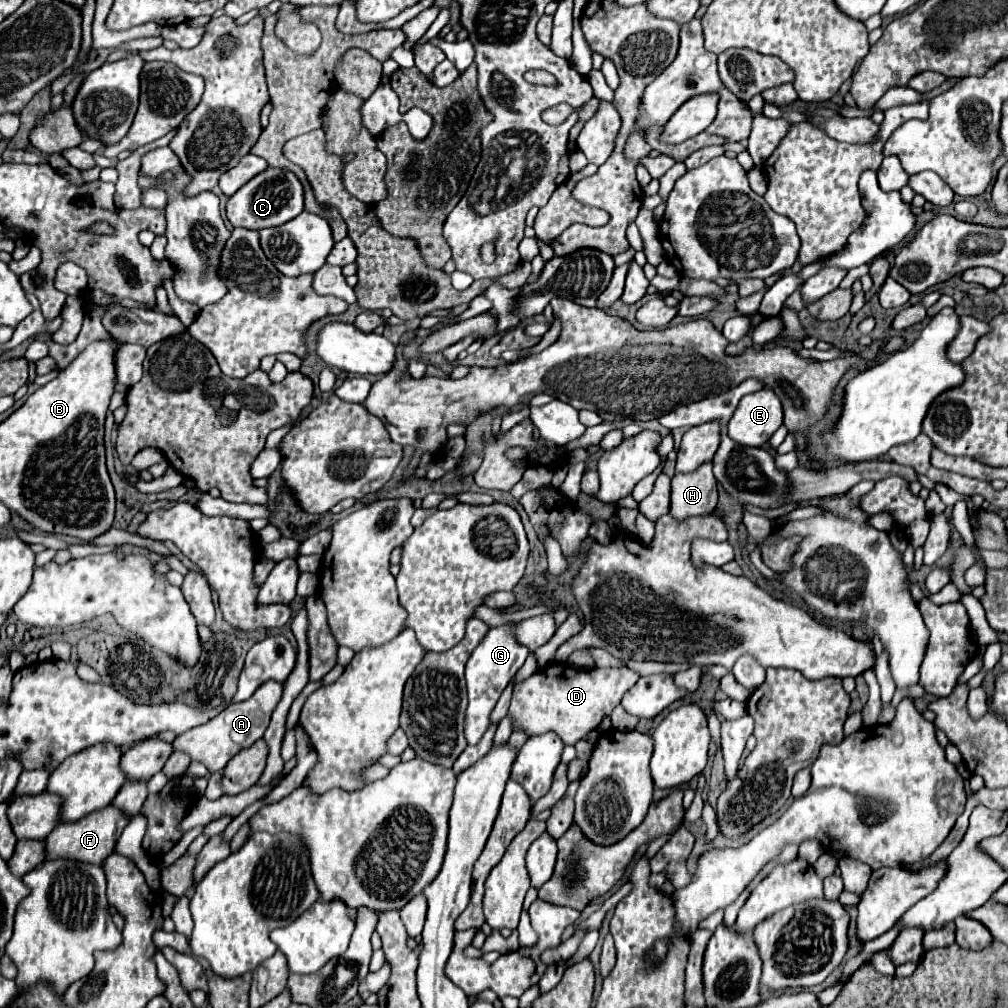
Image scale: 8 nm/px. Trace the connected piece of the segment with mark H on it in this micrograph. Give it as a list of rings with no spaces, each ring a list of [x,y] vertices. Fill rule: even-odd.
[[[702,464],[690,474],[676,474],[672,478],[672,502],[670,514],[682,522],[692,516],[712,514],[718,504],[716,478],[712,474],[712,464]]]

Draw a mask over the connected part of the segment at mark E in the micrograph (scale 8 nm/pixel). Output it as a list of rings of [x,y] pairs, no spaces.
[[[762,388],[744,396],[728,422],[728,436],[742,446],[762,446],[782,424],[778,396]]]

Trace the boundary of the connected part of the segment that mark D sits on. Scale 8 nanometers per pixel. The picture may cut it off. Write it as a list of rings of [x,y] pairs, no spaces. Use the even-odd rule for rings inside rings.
[[[552,662],[548,668],[534,672],[514,686],[508,710],[512,730],[522,730],[528,736],[554,730],[564,744],[576,744],[620,704],[622,694],[632,688],[638,678],[640,674],[630,668],[578,670],[566,662]]]

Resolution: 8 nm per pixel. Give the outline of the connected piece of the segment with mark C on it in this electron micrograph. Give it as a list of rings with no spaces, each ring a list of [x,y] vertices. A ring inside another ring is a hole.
[[[266,168],[262,174],[252,178],[246,186],[238,190],[238,194],[228,198],[226,204],[226,218],[232,226],[248,228],[248,230],[262,230],[262,228],[274,228],[280,226],[292,218],[296,218],[304,210],[304,198],[302,198],[302,186],[298,178],[288,170],[278,168]]]

